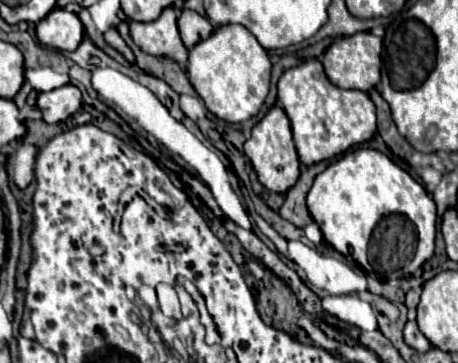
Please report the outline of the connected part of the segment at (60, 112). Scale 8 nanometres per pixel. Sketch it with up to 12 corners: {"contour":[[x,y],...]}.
{"contour":[[63,85],[39,93],[47,123],[59,123],[81,109],[81,91]]}

